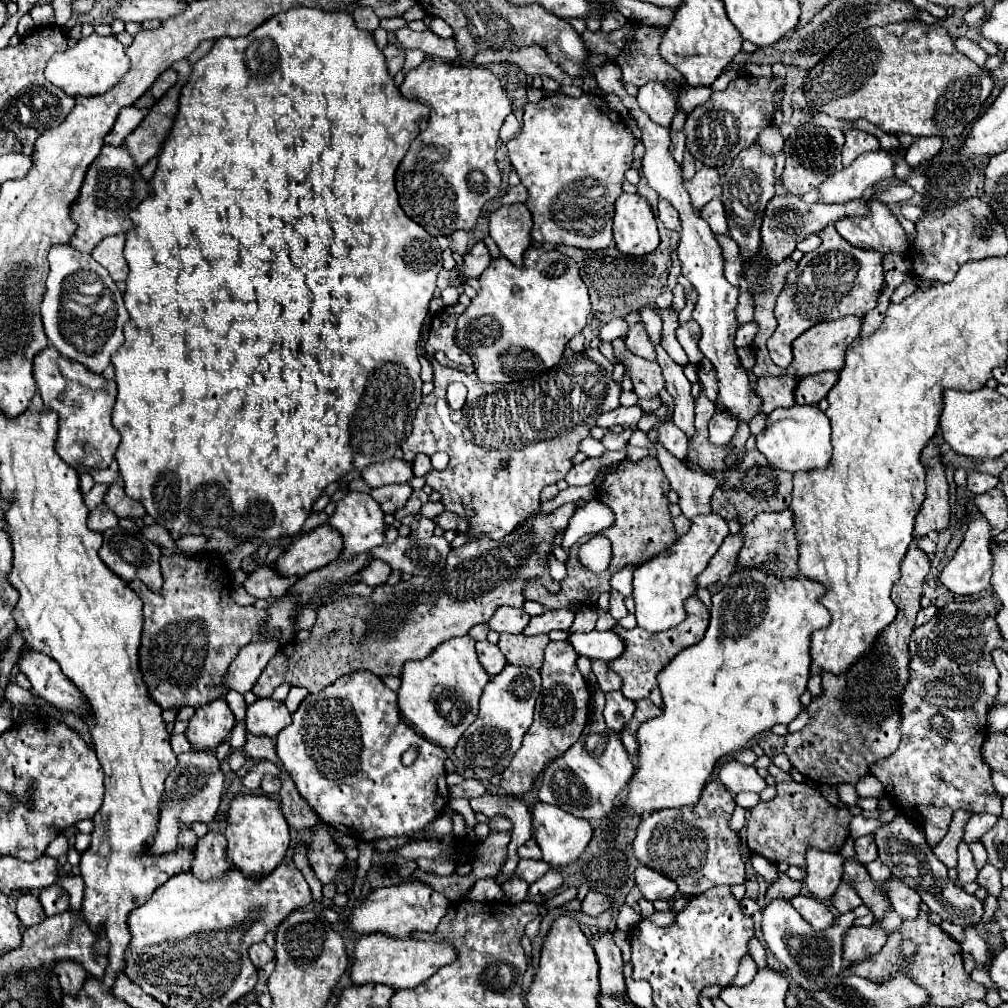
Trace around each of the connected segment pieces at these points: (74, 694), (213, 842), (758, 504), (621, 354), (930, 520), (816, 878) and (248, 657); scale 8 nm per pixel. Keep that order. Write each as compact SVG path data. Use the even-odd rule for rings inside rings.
M27 651L17 659L17 669L25 673L33 685L33 691L61 709L69 709L75 715L85 711L85 703L75 685L61 673L59 665L51 657L35 651Z
M207 831L207 835L199 837L197 841L191 873L201 881L207 881L211 877L221 877L229 869L231 869L231 863L227 861L225 835L217 831Z
M757 449L747 451L743 459L737 463L737 469L729 469L727 473L727 489L719 491L715 489L711 497L713 513L721 515L723 519L735 519L741 525L749 523L757 513L763 511L785 511L791 505L791 483L793 475L785 473L773 465L769 465Z
M615 339L613 349L615 349L615 357L623 359L629 369L629 375L633 379L633 391L647 401L659 399L659 391L663 389L663 375L657 361L651 363L651 361L645 361L643 357L631 355L623 339Z
M933 437L921 453L921 461L927 467L927 495L921 511L915 517L915 537L941 531L949 525L949 483L945 467L941 463L939 441Z
M811 845L807 849L807 889L819 899L829 899L841 883L843 861L839 853L827 853Z
M273 637L271 641L251 641L249 645L245 645L231 663L225 685L233 691L247 693L267 667L267 661L271 661L271 657L277 653L277 649L279 643Z

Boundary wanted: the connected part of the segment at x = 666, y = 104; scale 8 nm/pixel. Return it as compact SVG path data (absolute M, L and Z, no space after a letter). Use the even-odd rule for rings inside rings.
M647 83L639 87L637 103L657 125L671 125L675 117L675 95L663 83Z

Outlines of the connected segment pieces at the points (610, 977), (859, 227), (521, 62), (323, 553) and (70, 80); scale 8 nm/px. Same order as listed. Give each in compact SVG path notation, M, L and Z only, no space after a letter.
M607 931L597 939L589 939L591 947L597 953L599 961L599 983L603 995L625 995L625 977L623 977L623 959L621 951L615 945L613 933Z
M871 201L871 213L865 219L845 217L835 223L839 235L859 249L875 249L879 253L901 253L907 249L907 235L889 207Z
M529 45L523 49L515 49L515 51L485 51L485 53L477 53L475 55L475 65L485 65L485 63L493 63L493 61L511 61L515 65L519 65L525 73L531 75L549 75L555 77L555 81L561 83L561 87L565 85L583 85L581 77L569 77L559 65L555 65L547 51L543 51L541 45Z
M321 525L297 537L287 551L275 561L275 567L285 577L303 577L335 561L343 551L343 537L331 525Z
M91 33L89 37L83 37L77 41L75 47L55 53L51 61L47 63L45 77L59 89L63 89L67 95L101 95L117 85L129 71L129 57L125 55L125 47L113 37L101 37L97 33Z

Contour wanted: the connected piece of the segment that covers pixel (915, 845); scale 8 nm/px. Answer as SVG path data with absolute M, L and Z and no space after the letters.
M897 815L891 823L885 823L875 831L875 843L879 847L879 859L891 869L891 873L905 881L911 889L919 891L921 899L927 903L927 907L937 913L941 919L947 919L955 925L969 927L977 925L983 917L983 901L979 901L975 895L969 895L963 891L963 887L955 885L947 877L947 867L933 855L931 847L927 845L923 837L923 829L915 825L915 821Z

